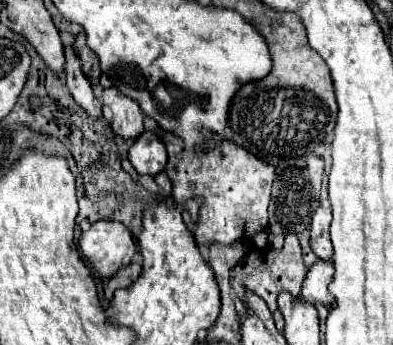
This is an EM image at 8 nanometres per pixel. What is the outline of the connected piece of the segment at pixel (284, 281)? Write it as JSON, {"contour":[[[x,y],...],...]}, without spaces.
{"contour":[[[289,233],[285,237],[285,245],[283,245],[281,251],[275,251],[271,247],[261,249],[261,251],[257,251],[257,247],[255,247],[255,249],[247,251],[239,259],[239,263],[231,269],[231,287],[239,295],[239,299],[243,303],[247,301],[247,295],[245,295],[247,289],[253,291],[255,295],[259,295],[269,305],[269,309],[277,317],[277,321],[281,321],[281,313],[277,311],[277,295],[281,291],[289,291],[291,295],[299,295],[305,275],[307,275],[307,267],[305,267],[303,259],[301,259],[301,247],[299,247],[297,235]]]}

